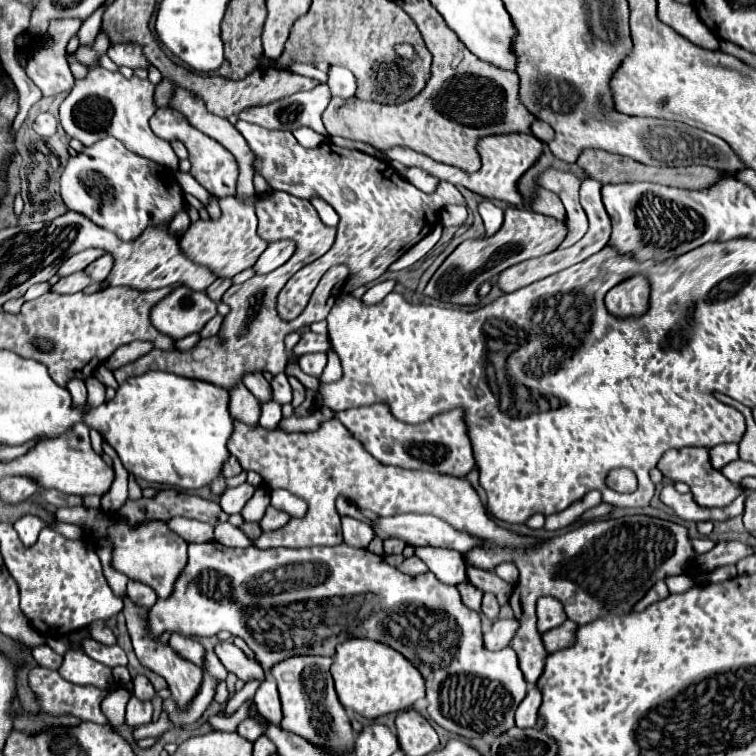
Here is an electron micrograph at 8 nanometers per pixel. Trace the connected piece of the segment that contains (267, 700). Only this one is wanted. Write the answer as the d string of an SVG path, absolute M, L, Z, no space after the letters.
M268 674L268 678L260 684L256 696L254 696L254 702L256 702L256 708L258 712L270 720L272 724L280 724L282 722L282 706L280 706L280 696L278 696L278 690L276 690L276 684L274 684L274 678Z

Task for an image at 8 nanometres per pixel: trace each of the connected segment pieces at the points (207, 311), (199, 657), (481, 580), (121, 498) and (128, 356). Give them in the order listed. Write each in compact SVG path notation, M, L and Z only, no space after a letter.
M180 286L164 296L154 310L150 310L150 322L158 332L180 340L192 332L200 332L214 314L216 302L212 302L206 292L194 292Z
M172 634L170 636L170 648L174 648L174 652L178 652L178 656L182 656L184 660L190 660L204 669L205 649L200 642L186 638L182 634Z
M468 566L468 570L466 570L466 572L468 572L468 580L470 580L478 590L496 594L496 598L498 598L498 602L500 602L500 604L508 602L510 592L512 592L512 586L510 586L510 584L506 584L504 580L500 580L494 572L478 570L478 568L472 568L472 566Z
M103 441L102 447L104 453L113 458L115 478L110 490L101 497L101 509L106 513L115 513L127 500L127 473L129 472L122 465L116 451L106 441Z
M134 341L130 344L120 346L108 360L106 360L106 368L108 370L116 370L128 362L134 362L138 358L147 354L150 350L153 349L153 344L148 341Z

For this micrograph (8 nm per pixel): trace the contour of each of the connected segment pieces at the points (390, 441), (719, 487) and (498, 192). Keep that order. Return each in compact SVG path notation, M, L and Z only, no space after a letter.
M374 404L368 408L356 408L346 412L334 412L322 406L304 420L310 430L316 430L324 420L330 418L338 418L340 422L344 422L344 426L352 432L352 436L356 436L364 444L364 448L382 464L402 466L408 470L430 470L456 478L464 478L474 468L472 446L466 434L466 424L462 420L462 410L444 412L416 426L398 422L384 404Z
M674 448L674 450L668 450L662 460L658 462L657 467L664 472L666 478L672 478L672 480L680 480L680 482L686 482L694 494L694 500L700 504L700 506L706 506L706 508L722 508L726 504L730 504L734 498L738 498L742 492L746 492L744 486L736 484L736 482L730 482L722 472L714 470L712 464L710 464L710 448Z
M508 134L508 136L488 136L484 140L478 142L478 152L482 156L482 168L478 172L464 172L456 166L448 166L442 162L436 162L424 154L418 154L410 148L392 148L386 150L386 158L390 162L400 162L404 166L414 166L414 168L422 168L426 172L430 172L432 176L436 176L438 180L446 180L450 184L458 184L464 186L484 198L496 198L496 200L504 200L504 202L522 202L522 194L518 192L518 180L522 178L522 174L526 170L530 170L530 166L534 166L538 162L538 158L542 156L544 144L534 138L534 136L526 136L526 134Z

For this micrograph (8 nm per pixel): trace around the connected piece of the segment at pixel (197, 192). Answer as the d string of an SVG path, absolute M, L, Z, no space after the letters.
M176 170L174 172L174 178L178 178L178 184L180 184L180 188L184 190L184 192L188 192L188 194L192 194L192 196L196 196L200 202L204 202L204 200L208 200L208 192L190 176L190 174L186 174L186 172L180 172L180 170Z

